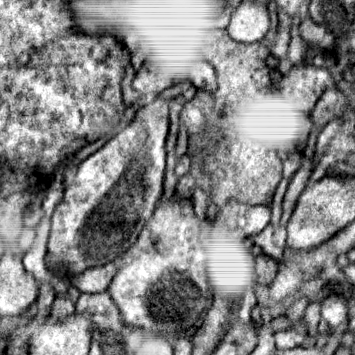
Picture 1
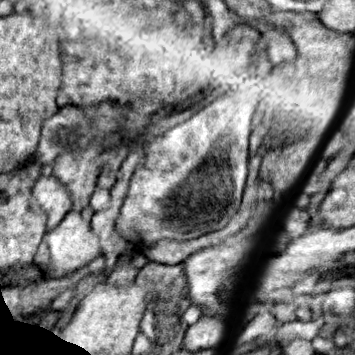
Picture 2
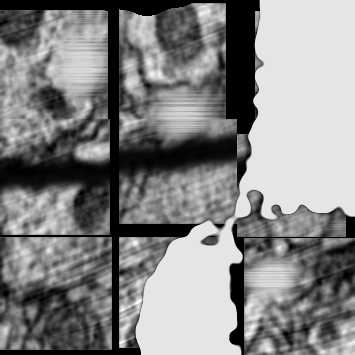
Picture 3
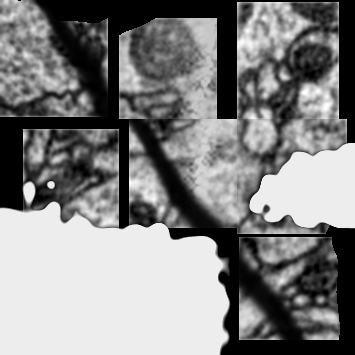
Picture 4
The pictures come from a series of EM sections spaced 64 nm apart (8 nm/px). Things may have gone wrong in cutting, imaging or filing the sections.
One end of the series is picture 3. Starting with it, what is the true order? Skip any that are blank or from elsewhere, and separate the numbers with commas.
3, 4, 2, 1

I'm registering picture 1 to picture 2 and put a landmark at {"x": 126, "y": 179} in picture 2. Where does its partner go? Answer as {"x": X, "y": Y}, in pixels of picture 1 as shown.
{"x": 48, "y": 215}

